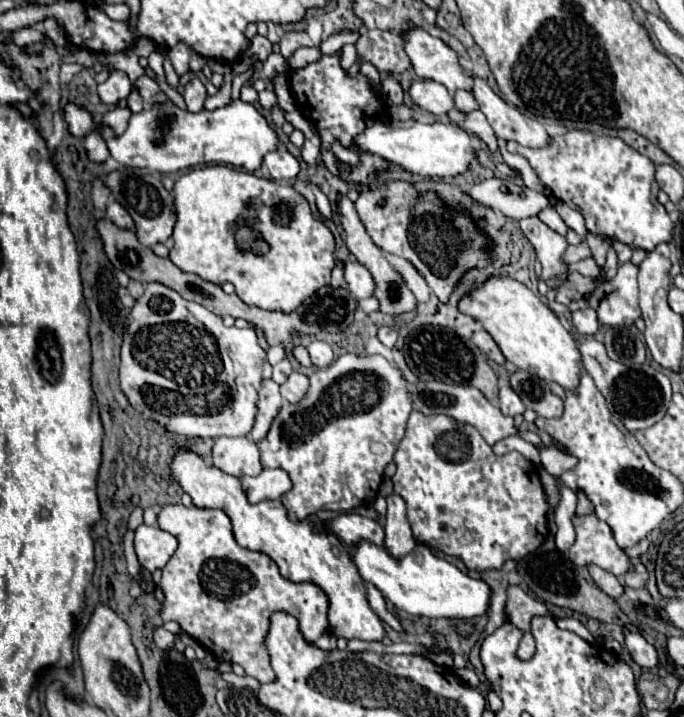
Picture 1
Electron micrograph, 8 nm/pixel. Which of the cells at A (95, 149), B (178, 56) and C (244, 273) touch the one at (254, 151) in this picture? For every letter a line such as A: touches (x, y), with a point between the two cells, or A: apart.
A: touches (102, 138)
B: apart
C: touches (216, 163)

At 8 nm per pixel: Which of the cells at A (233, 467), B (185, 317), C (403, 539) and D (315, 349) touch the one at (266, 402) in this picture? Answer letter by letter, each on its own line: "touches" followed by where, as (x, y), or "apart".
A: touches (252, 439)
B: touches (256, 406)
C: apart
D: apart

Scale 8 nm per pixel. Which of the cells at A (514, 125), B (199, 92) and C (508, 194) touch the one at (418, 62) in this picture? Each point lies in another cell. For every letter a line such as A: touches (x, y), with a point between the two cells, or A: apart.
A: touches (469, 77)
B: apart
C: apart

